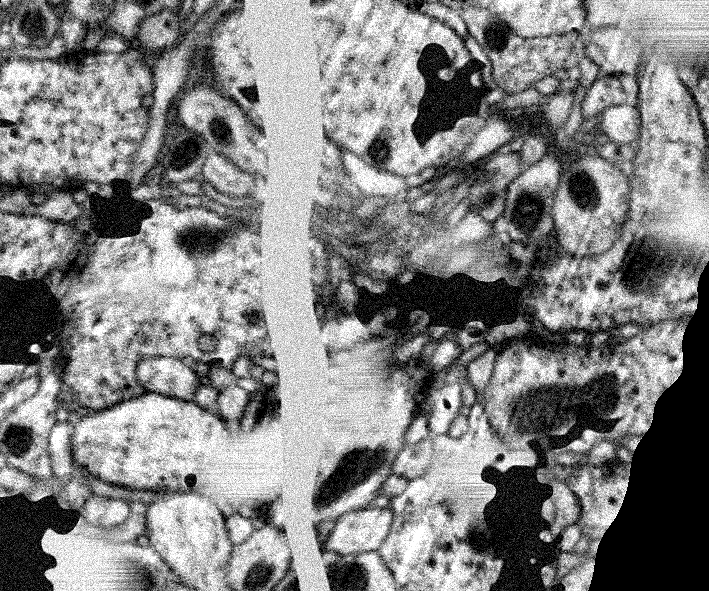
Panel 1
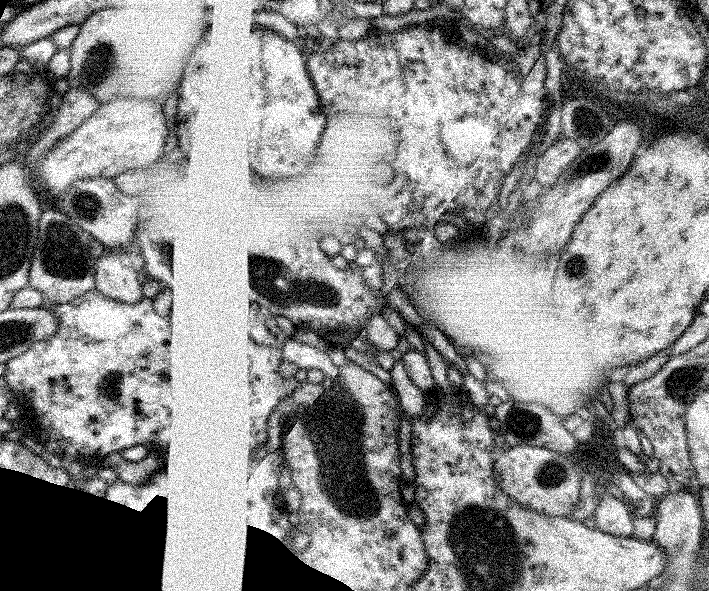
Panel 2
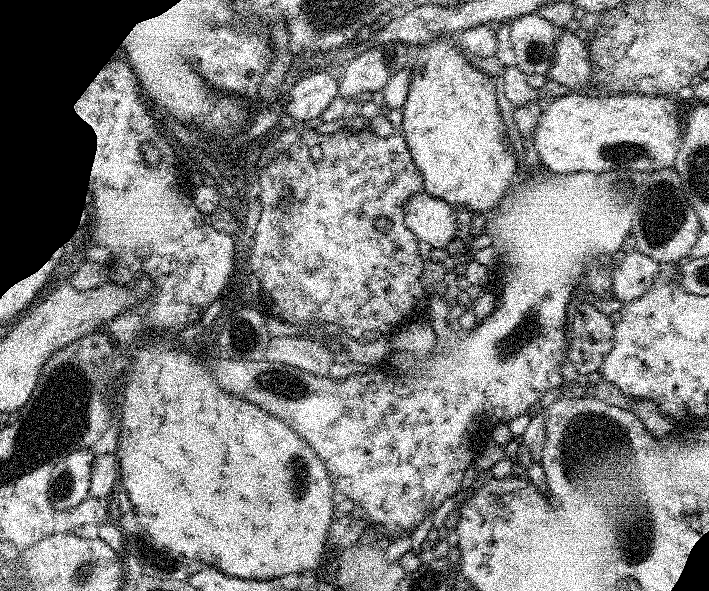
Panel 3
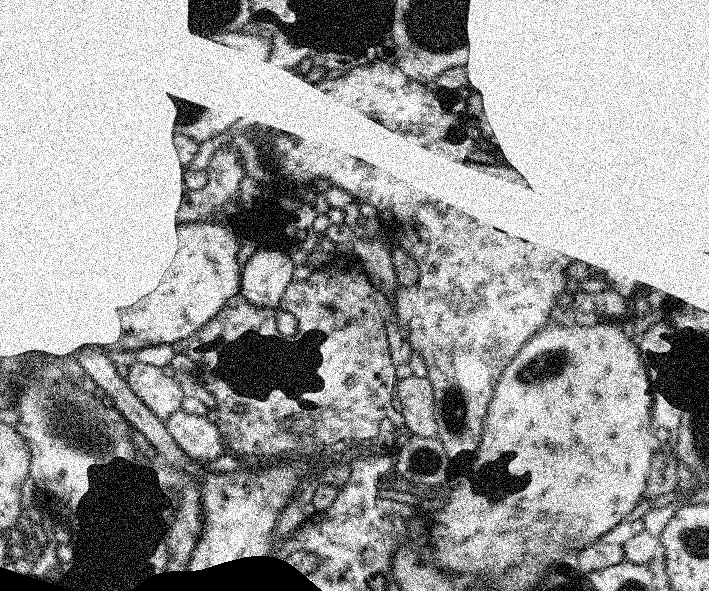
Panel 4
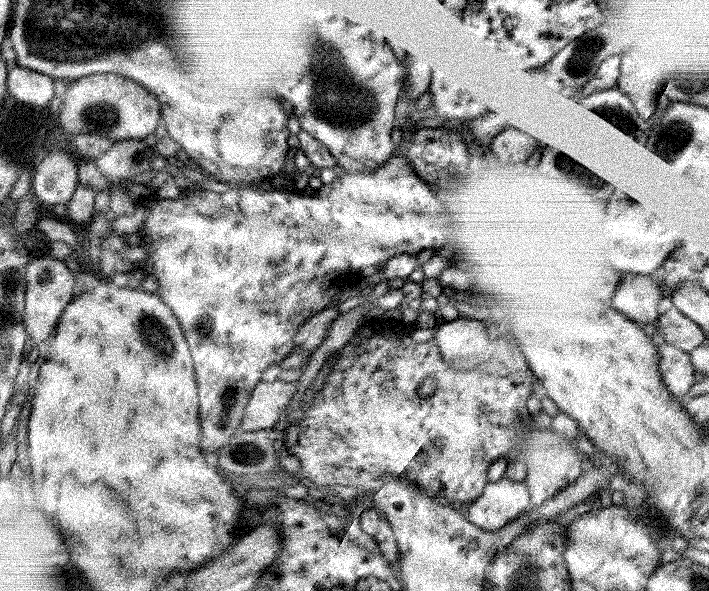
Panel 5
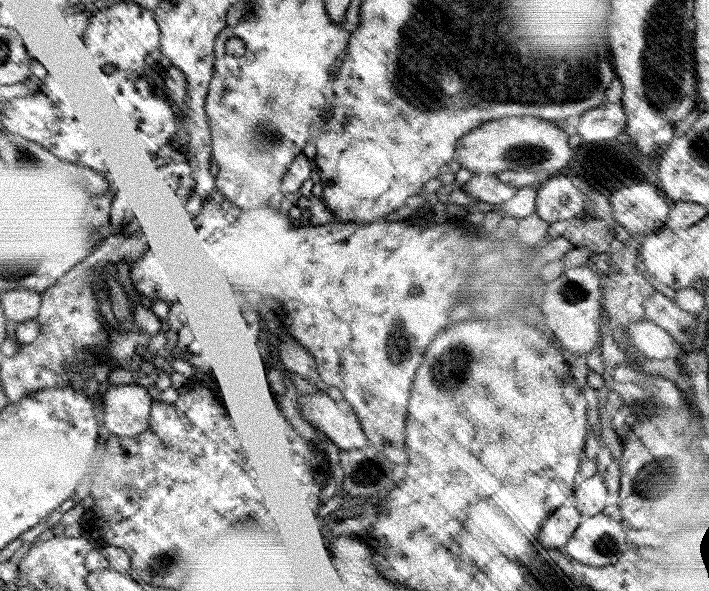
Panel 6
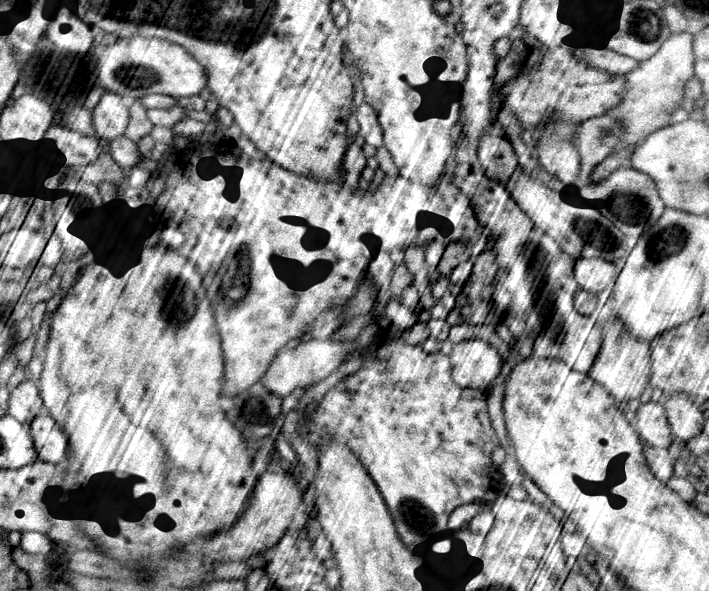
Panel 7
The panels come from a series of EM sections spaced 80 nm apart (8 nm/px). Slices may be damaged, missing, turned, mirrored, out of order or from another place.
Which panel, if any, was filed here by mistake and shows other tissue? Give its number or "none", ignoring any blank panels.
none

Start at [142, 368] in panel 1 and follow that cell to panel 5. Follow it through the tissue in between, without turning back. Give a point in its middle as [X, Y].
[464, 340]

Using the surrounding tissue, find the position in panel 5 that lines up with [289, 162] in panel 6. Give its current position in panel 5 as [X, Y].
[319, 134]

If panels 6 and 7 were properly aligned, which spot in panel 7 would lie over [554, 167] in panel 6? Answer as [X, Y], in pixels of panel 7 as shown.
[114, 86]

